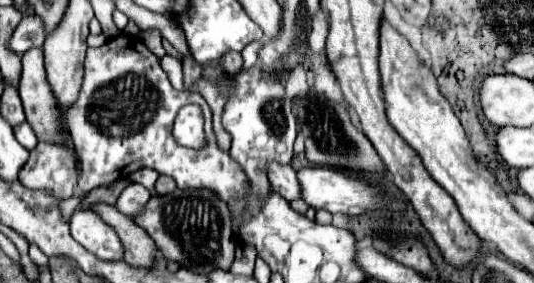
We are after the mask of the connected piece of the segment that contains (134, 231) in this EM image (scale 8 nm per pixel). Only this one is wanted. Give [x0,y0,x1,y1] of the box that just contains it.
[87,203,157,265]

